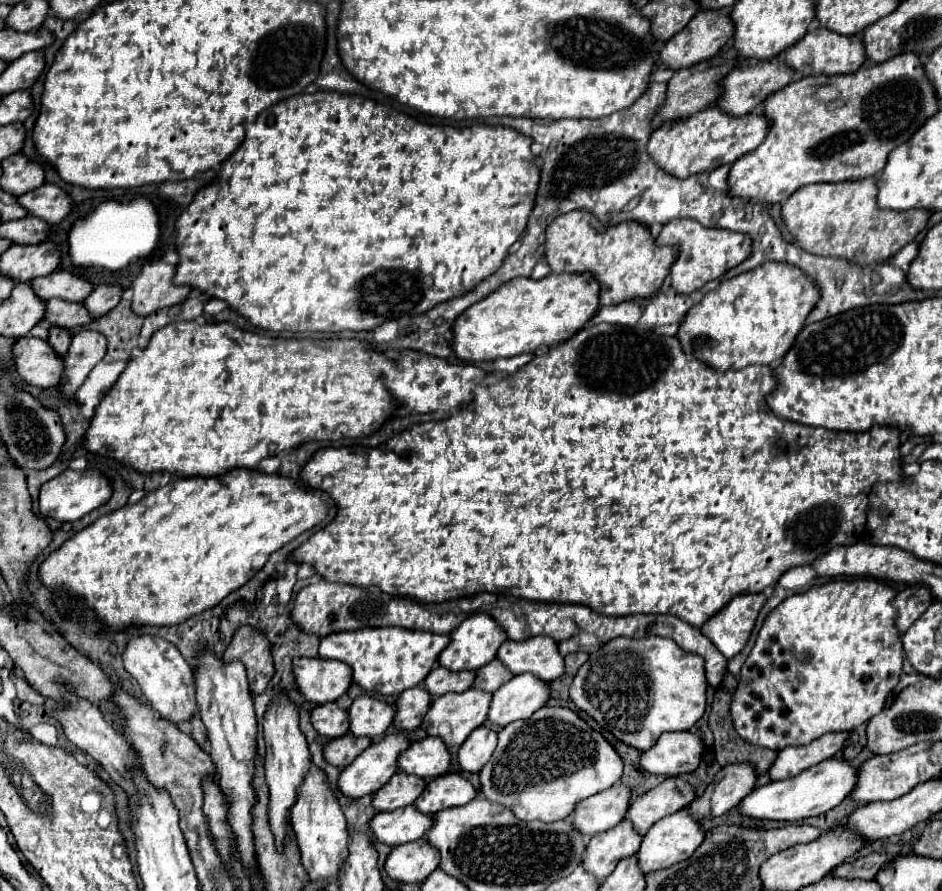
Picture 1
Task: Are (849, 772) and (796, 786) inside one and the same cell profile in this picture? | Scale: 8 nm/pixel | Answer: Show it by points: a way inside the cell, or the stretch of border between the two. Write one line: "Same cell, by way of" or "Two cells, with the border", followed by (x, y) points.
Same cell, by way of (816, 783)

